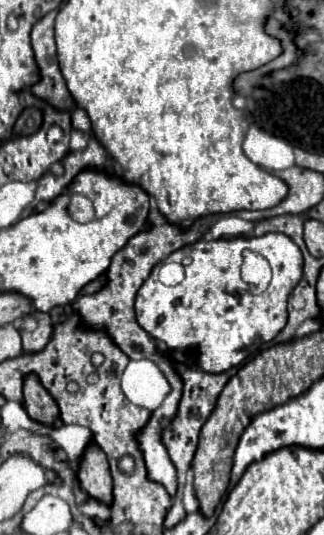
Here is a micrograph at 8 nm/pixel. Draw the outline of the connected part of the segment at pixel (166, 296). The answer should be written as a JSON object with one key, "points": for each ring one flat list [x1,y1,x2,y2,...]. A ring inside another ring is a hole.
{"points":[[266,233,262,237,240,237,240,239,212,239,212,241,196,241,194,245,186,245,178,251,174,251,168,261,176,261,184,265,186,277,182,283,168,287,158,281,158,265,150,273,150,277,144,281,144,285,138,289,136,295,136,317,140,327,154,337,158,343,162,343,170,351,196,351,194,363,208,373,222,373,230,367,240,365,246,357,250,357,254,351,258,351,264,343,272,341,282,327,286,325,288,311,288,295,302,279,302,253,298,245,286,237,284,233],[250,249,266,257,266,261,272,267,272,281,268,289,260,295,254,295,246,289,246,283,240,279,240,257,242,251]]}

